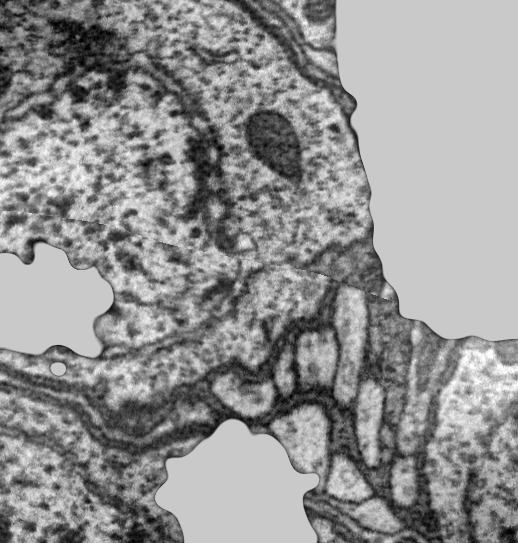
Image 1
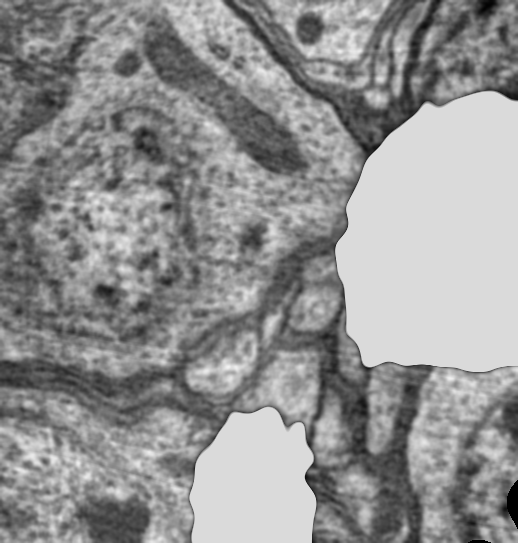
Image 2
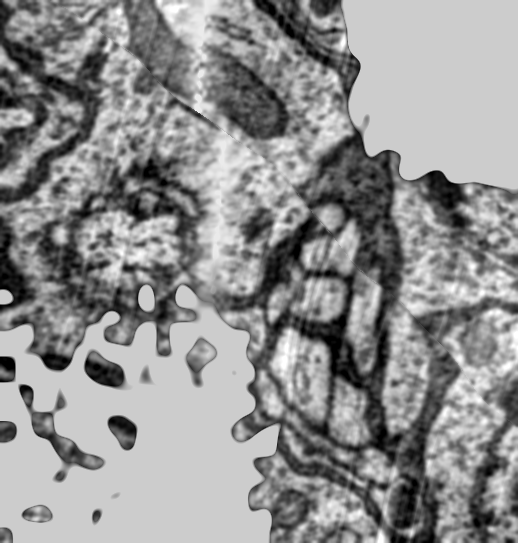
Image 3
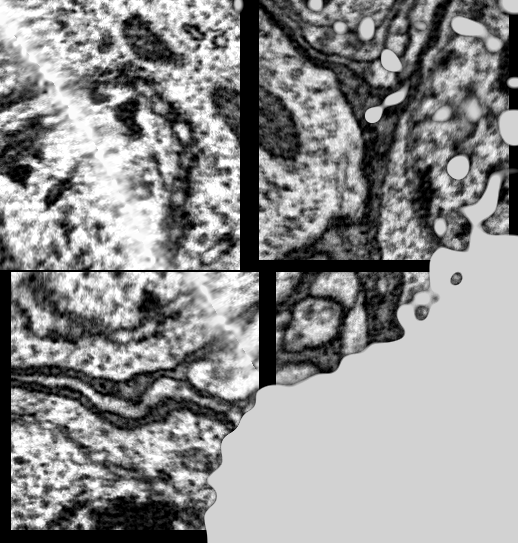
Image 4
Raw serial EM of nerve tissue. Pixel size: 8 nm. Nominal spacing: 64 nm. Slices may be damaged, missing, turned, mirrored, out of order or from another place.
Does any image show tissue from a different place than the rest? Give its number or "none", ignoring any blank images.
none

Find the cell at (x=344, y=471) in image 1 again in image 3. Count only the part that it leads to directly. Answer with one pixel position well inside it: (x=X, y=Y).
(x=348, y=427)

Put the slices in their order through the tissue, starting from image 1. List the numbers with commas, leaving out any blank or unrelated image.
1, 4, 2, 3

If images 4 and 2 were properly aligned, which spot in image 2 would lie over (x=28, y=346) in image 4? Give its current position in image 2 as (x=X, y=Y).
(x=15, y=350)

